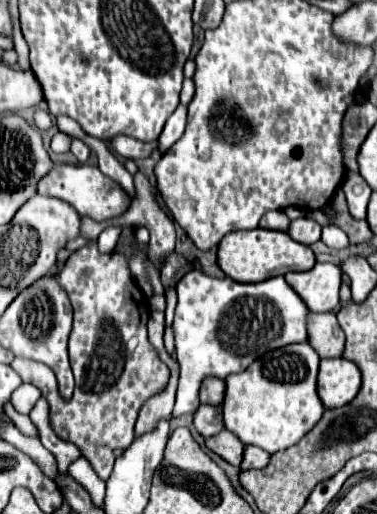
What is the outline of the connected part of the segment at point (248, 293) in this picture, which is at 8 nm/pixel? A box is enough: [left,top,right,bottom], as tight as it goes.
[171,269,309,419]

